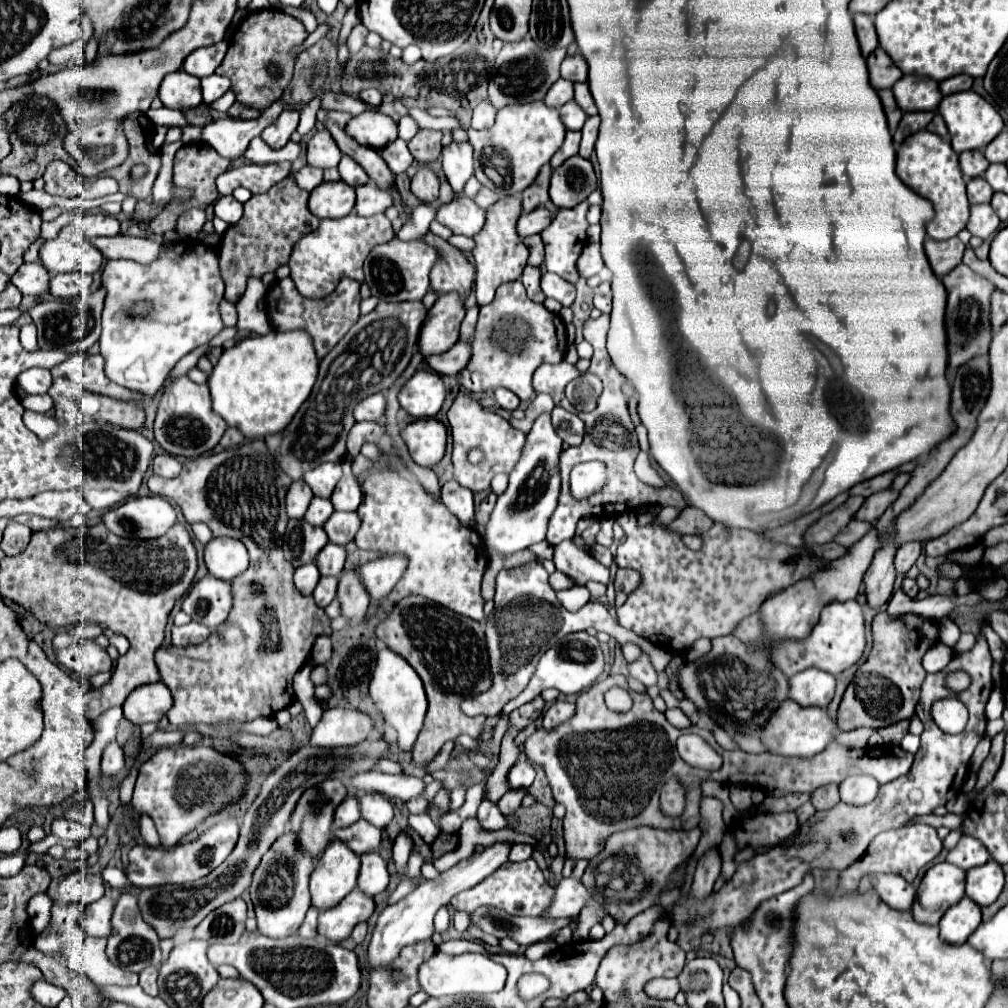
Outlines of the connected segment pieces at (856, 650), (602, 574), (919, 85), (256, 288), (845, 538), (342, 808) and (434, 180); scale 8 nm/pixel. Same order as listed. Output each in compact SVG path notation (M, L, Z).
M853 601L845 603L831 603L821 611L821 619L811 631L811 635L803 641L789 641L789 643L773 643L771 655L777 667L787 675L793 677L809 667L817 667L821 671L829 671L831 675L839 675L851 665L855 665L863 651L865 651L865 619L861 605Z
M573 541L559 543L553 561L561 573L575 579L575 585L585 585L587 581L609 581L609 569L595 561L589 551L577 549Z
M903 75L893 85L893 93L901 111L935 111L943 99L939 83L919 75Z
M249 279L243 296L236 304L238 313L237 327L253 331L257 335L267 335L271 331L271 323L267 313L261 312L258 303L267 289L261 279Z
M853 519L853 521L849 523L849 527L845 527L845 531L841 531L841 535L837 535L835 541L841 543L841 545L845 545L845 547L851 547L851 545L855 545L871 527L873 527L873 525L867 523L867 521Z
M347 797L335 811L335 827L349 827L353 825L357 819L361 819L361 807L359 807L359 799L355 797Z
M421 165L415 177L411 179L411 191L419 201L431 203L439 197L439 177L433 173L429 165Z

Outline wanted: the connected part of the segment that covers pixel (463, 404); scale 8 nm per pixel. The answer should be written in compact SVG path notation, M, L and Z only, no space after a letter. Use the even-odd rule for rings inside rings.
M459 395L449 413L449 425L451 425L451 435L453 435L453 467L455 467L455 477L461 485L465 485L467 489L471 489L473 493L477 491L485 491L489 489L491 479L497 473L511 473L513 467L517 465L517 461L521 459L521 451L525 447L525 439L527 435L519 429L513 429L509 425L507 419L503 419L501 415L487 411L479 405L479 401L467 397L467 395ZM471 447L481 447L485 449L485 461L481 465L471 465L467 461L467 451Z

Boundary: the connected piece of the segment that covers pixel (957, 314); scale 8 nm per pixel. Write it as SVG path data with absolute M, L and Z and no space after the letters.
M957 265L953 271L949 271L943 279L943 285L947 289L947 311L945 311L945 329L947 329L947 351L949 351L949 369L955 371L967 361L971 361L977 355L987 355L989 343L991 343L991 293L995 291L995 285L969 269L967 265Z

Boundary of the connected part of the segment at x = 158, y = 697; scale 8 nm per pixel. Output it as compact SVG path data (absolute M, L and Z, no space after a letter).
M149 683L137 687L123 703L123 713L133 725L159 723L161 717L171 709L173 699L165 683Z

